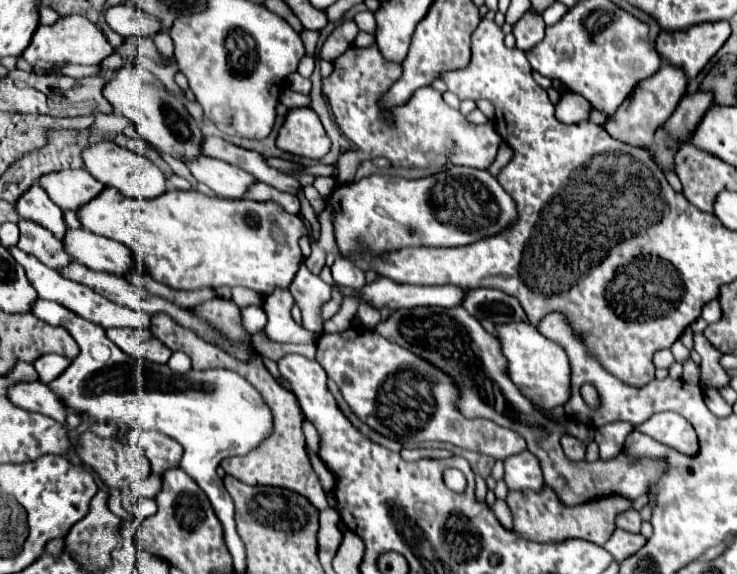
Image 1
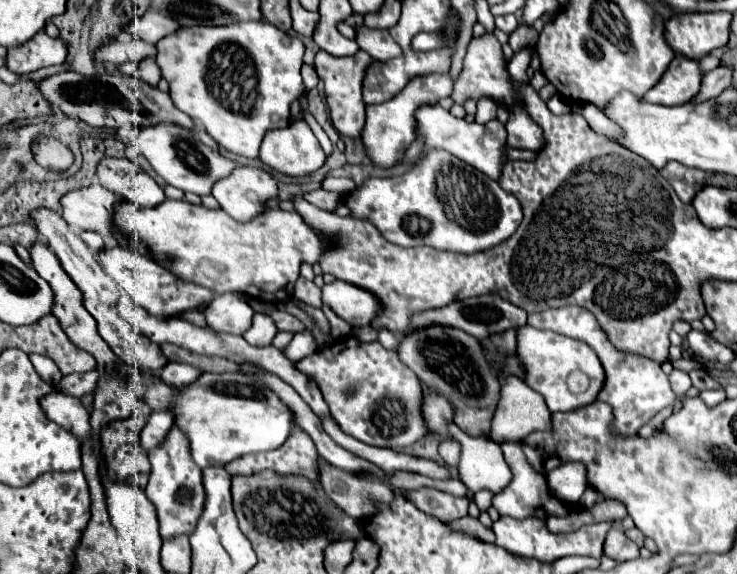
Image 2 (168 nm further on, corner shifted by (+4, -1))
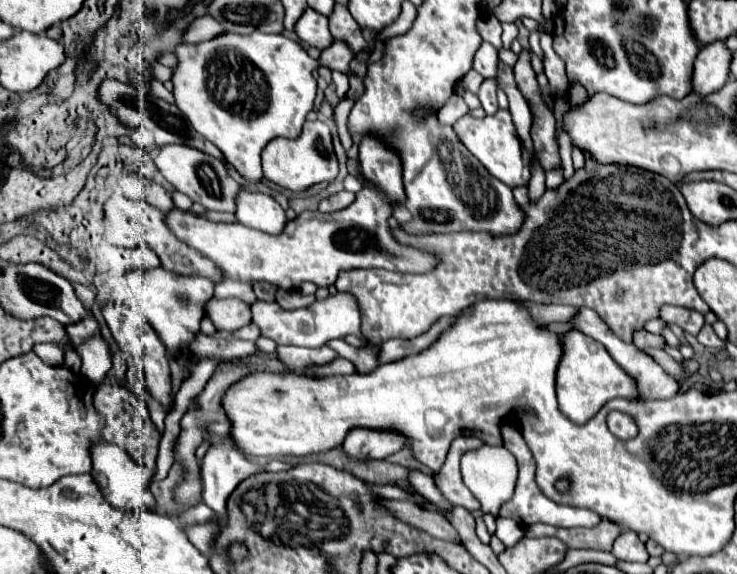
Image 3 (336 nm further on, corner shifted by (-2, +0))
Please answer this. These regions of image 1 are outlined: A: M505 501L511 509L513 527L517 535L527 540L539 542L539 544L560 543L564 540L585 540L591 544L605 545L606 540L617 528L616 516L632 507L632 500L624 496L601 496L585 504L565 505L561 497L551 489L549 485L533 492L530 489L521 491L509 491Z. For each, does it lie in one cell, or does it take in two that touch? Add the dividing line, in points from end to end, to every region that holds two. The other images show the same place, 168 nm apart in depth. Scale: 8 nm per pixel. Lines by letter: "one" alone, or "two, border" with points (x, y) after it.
A: one

